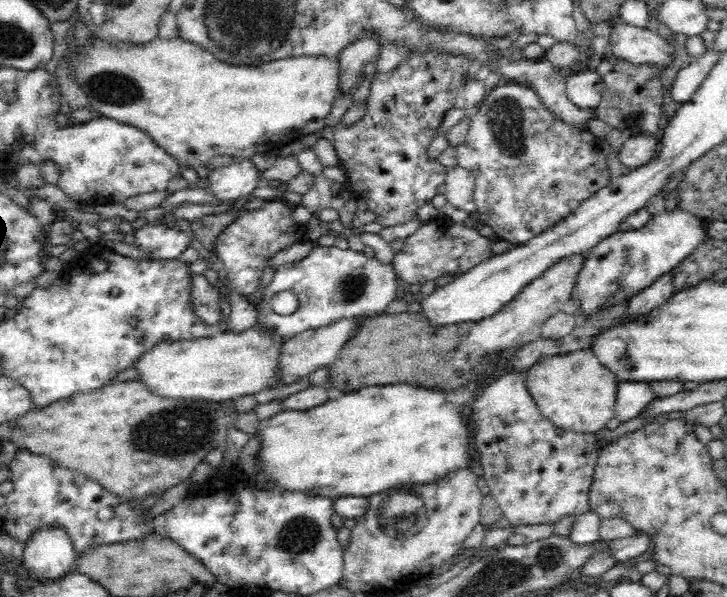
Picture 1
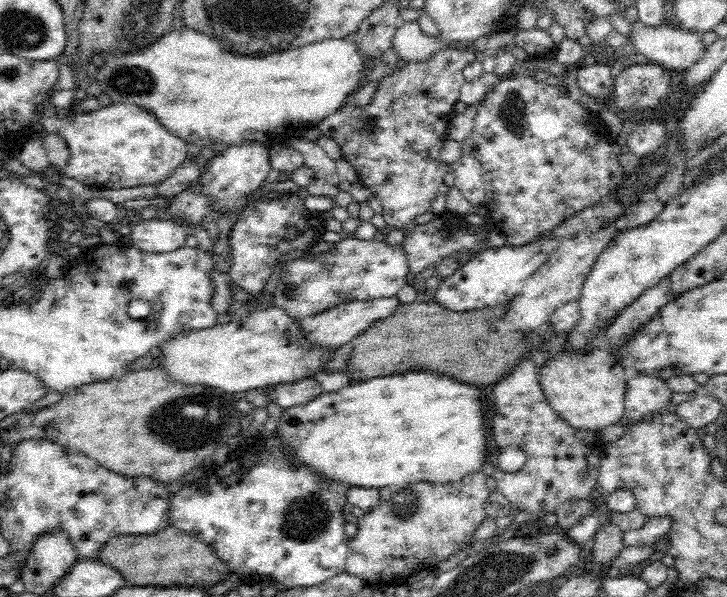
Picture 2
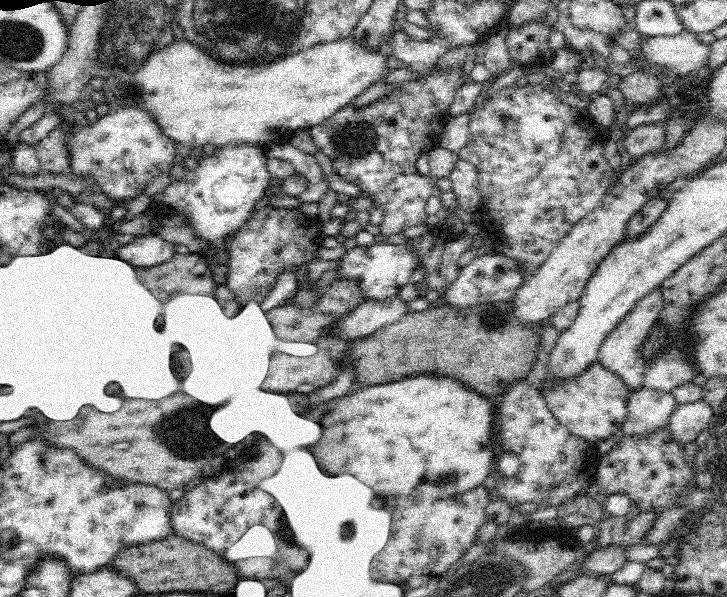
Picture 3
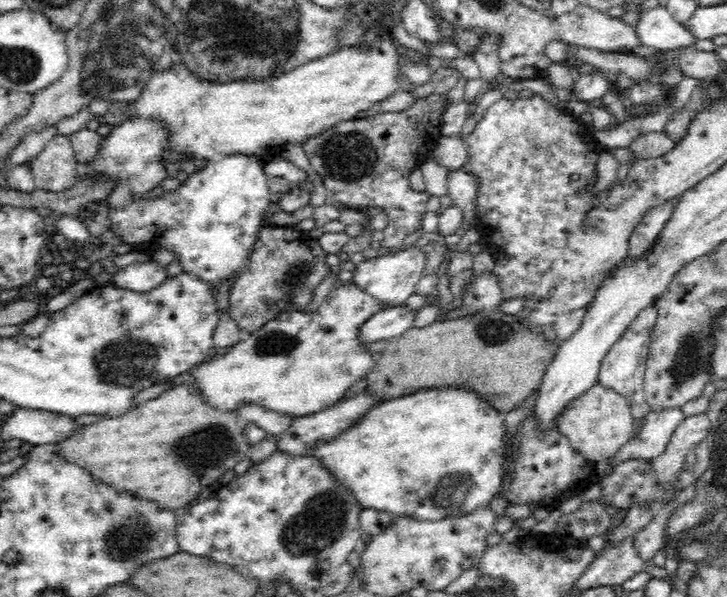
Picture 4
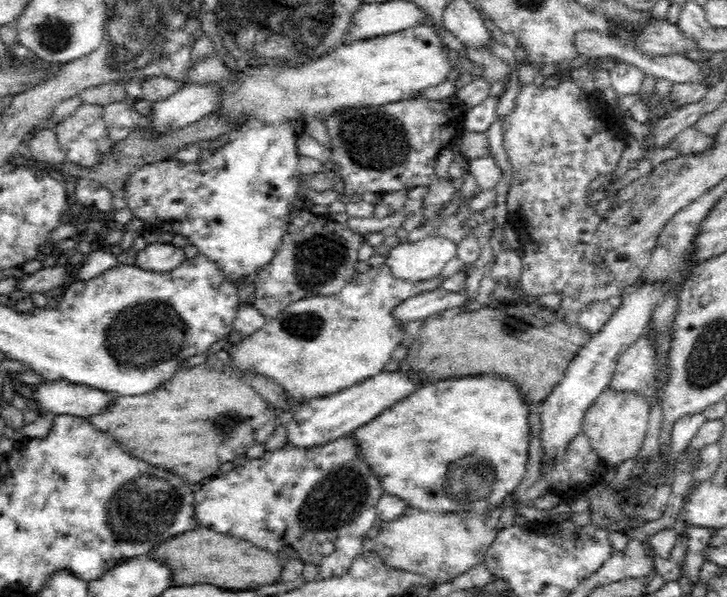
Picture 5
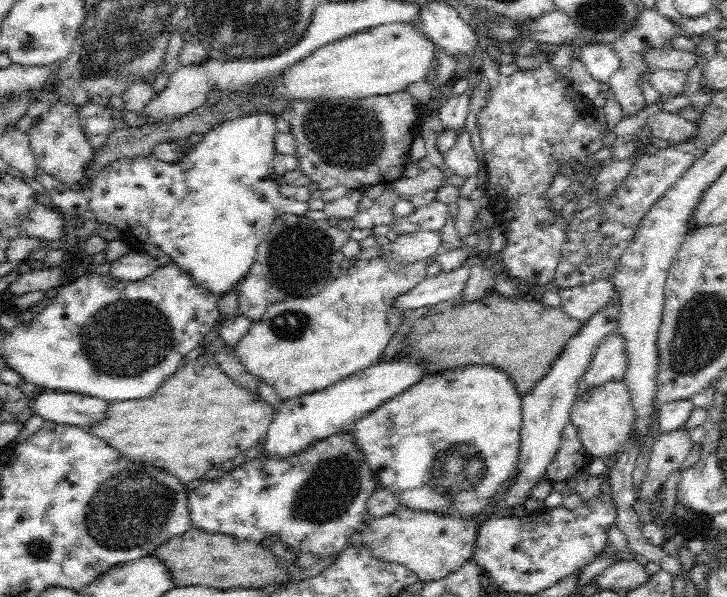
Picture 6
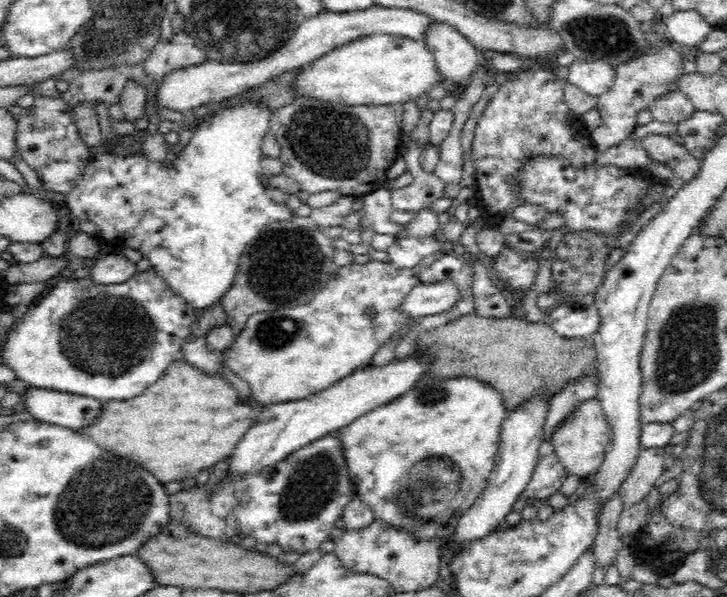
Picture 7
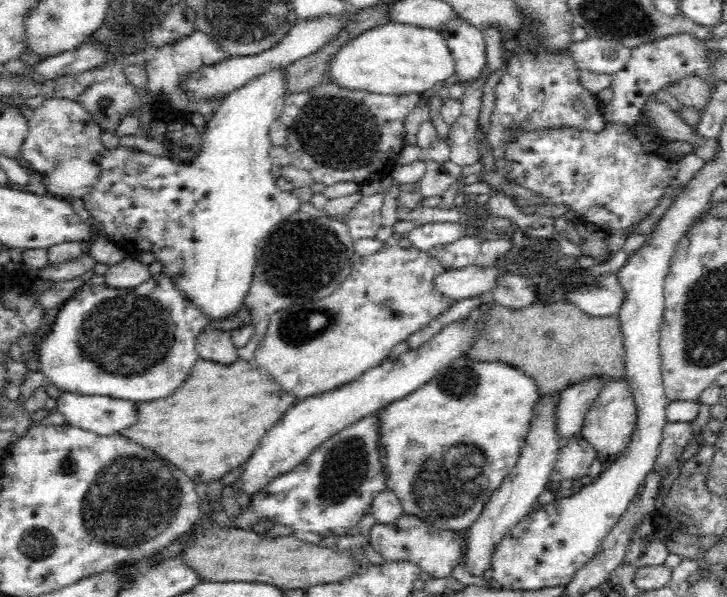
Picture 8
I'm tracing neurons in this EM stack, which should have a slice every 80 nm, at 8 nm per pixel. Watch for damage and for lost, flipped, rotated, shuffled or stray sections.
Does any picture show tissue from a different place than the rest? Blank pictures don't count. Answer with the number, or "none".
none

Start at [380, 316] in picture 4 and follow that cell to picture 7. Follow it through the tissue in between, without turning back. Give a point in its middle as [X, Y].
[426, 300]

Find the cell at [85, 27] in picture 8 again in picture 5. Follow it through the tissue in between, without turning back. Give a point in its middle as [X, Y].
[65, 21]

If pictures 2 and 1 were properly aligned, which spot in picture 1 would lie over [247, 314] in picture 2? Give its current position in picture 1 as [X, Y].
[242, 323]

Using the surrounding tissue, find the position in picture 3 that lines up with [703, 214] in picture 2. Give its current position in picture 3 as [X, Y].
[697, 219]

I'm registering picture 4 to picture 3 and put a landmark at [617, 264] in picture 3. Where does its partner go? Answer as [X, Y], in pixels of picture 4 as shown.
[615, 276]

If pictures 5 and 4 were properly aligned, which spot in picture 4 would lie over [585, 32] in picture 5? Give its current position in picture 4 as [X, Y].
[550, 36]

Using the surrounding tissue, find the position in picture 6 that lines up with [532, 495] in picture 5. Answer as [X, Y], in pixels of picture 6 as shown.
[518, 487]

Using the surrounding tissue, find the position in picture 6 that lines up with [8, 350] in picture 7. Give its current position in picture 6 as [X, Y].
[29, 355]

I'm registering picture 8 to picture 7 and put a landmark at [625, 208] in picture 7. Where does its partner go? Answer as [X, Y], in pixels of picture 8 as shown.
[639, 186]

